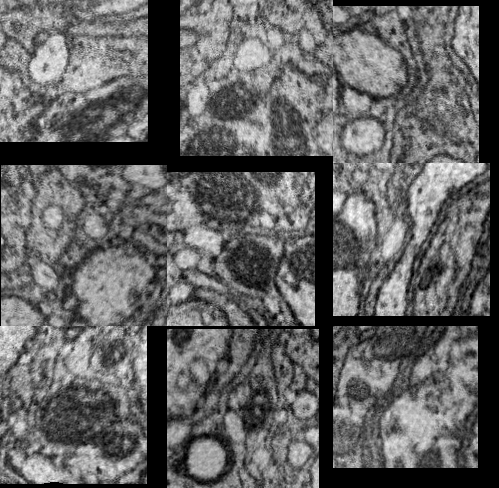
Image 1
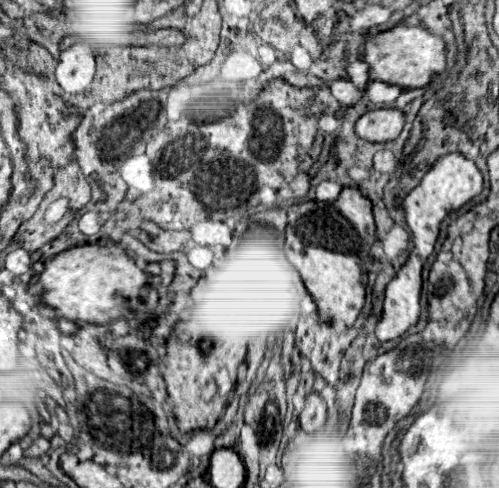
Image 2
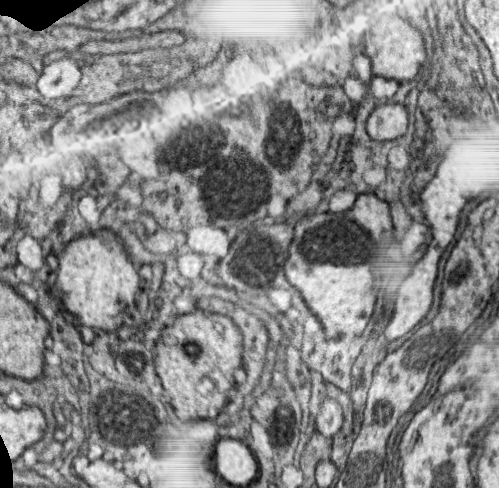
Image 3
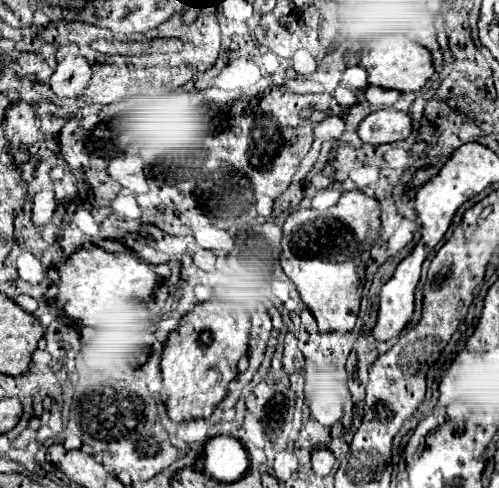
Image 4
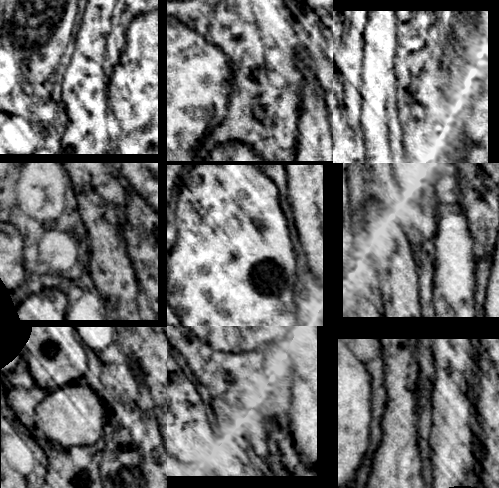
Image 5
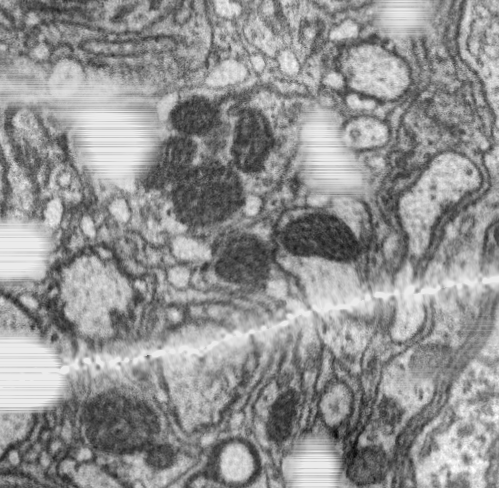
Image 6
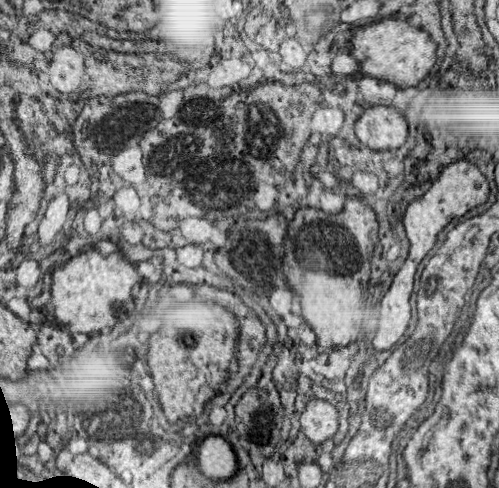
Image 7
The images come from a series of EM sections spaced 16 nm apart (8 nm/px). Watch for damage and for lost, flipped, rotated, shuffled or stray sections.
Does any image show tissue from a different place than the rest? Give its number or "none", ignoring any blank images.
5

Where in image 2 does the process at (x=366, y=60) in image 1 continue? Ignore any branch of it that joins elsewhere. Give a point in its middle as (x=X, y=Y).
(x=405, y=56)

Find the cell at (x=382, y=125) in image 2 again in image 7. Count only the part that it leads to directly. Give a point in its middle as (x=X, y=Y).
(x=383, y=128)

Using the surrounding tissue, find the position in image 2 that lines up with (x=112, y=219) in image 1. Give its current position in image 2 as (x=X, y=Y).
(x=107, y=219)

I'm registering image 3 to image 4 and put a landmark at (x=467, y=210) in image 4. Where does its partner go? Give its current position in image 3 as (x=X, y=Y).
(x=470, y=212)

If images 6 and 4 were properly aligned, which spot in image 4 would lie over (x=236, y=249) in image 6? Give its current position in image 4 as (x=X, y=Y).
(x=251, y=244)

